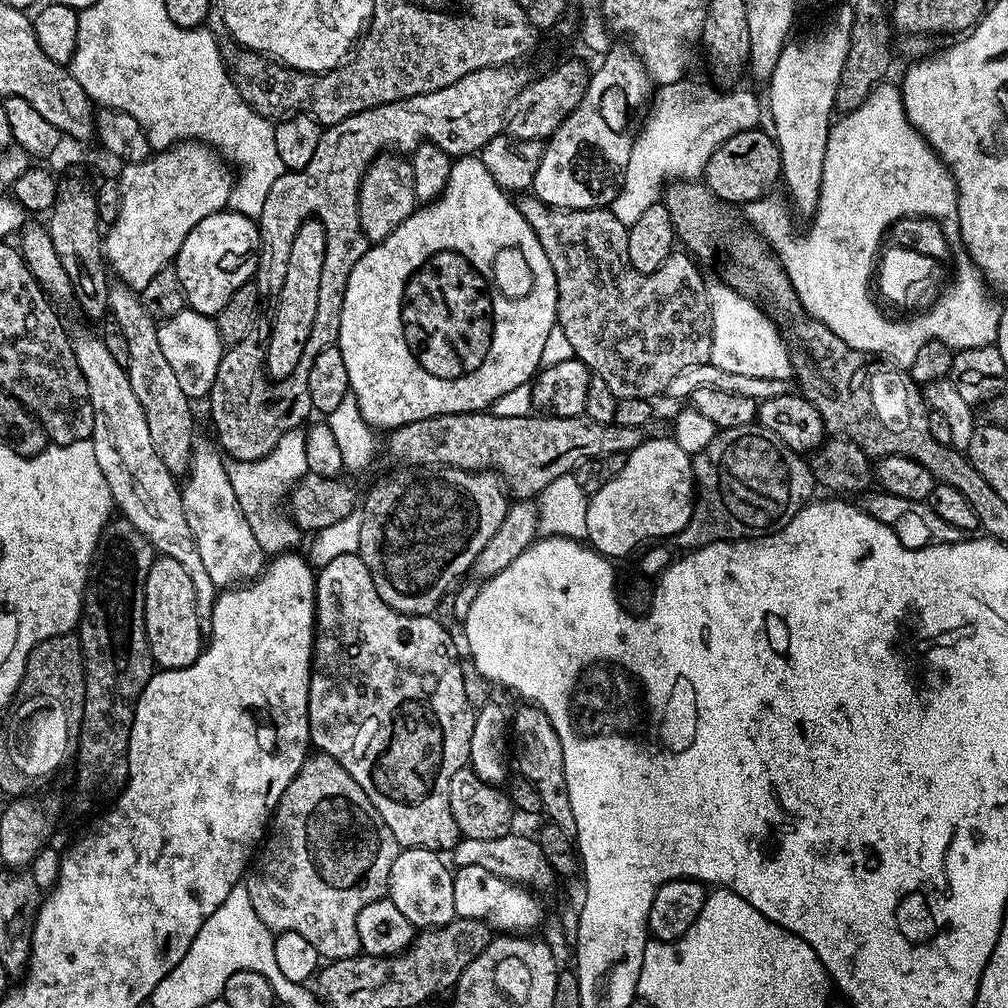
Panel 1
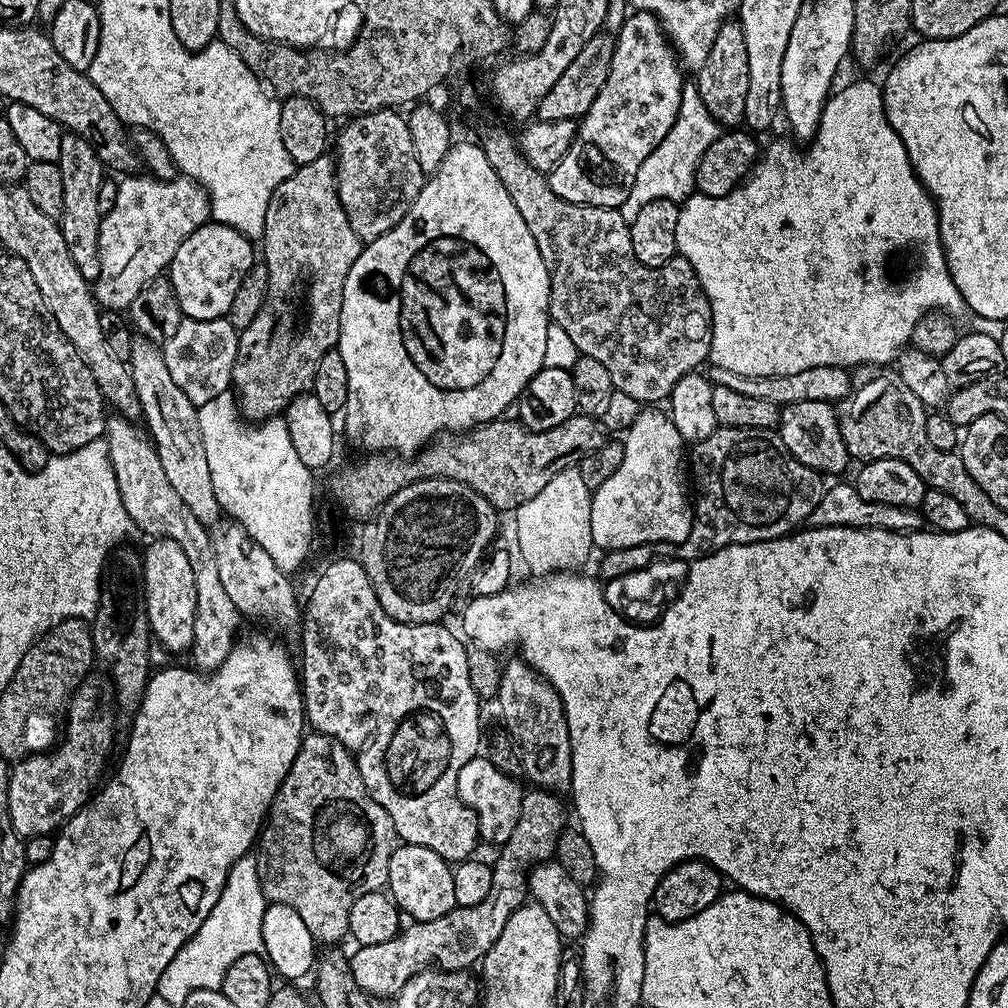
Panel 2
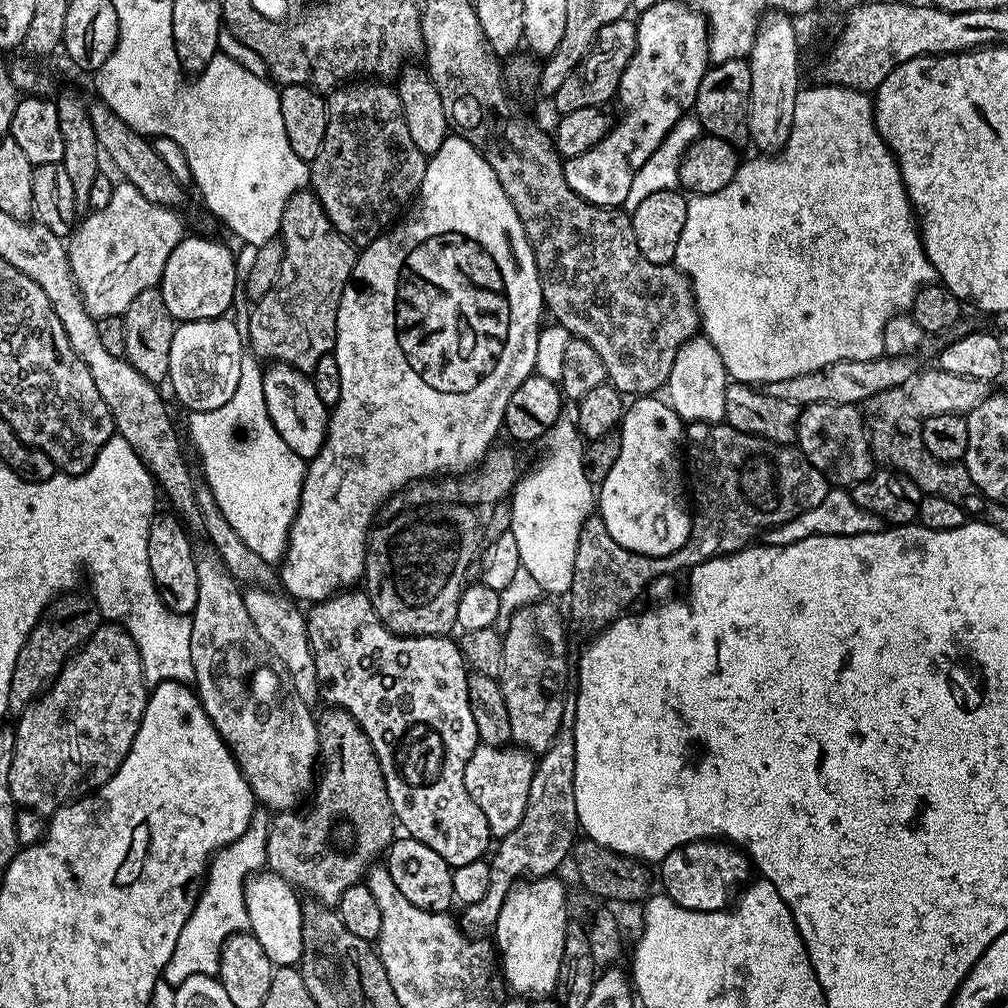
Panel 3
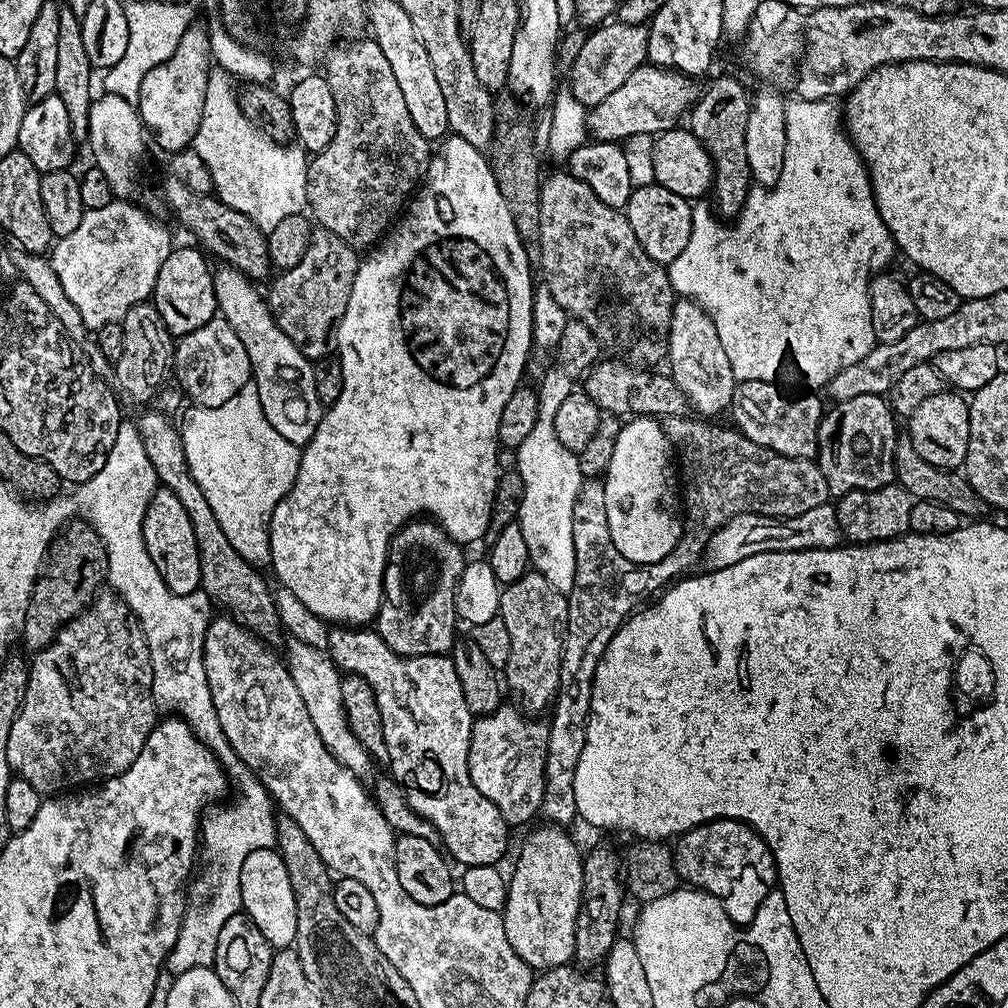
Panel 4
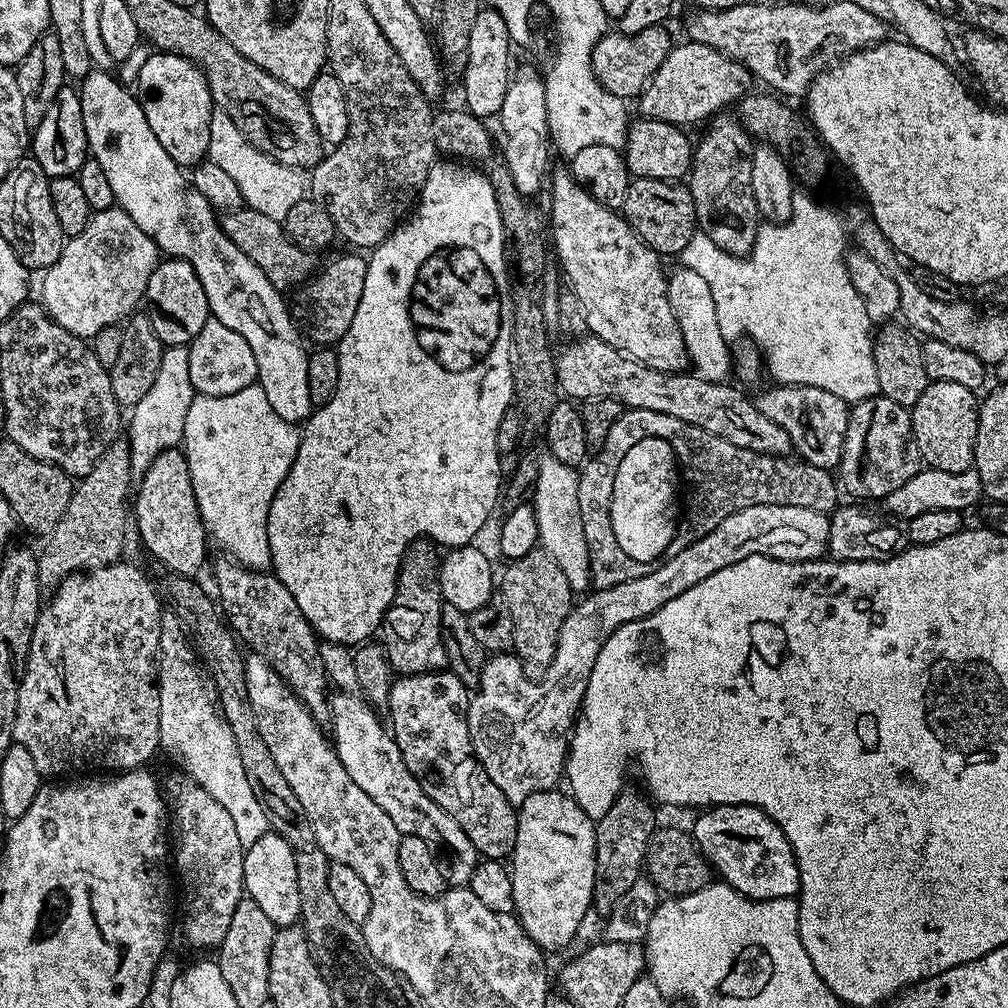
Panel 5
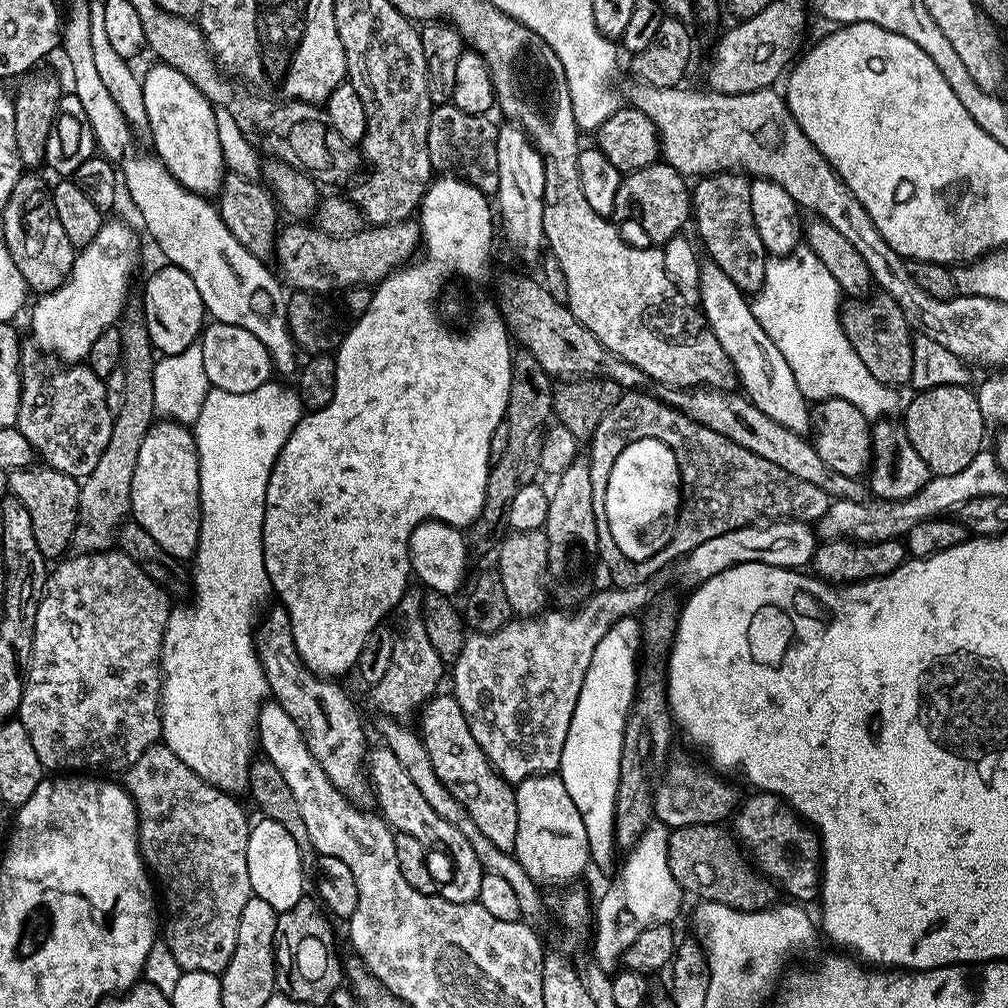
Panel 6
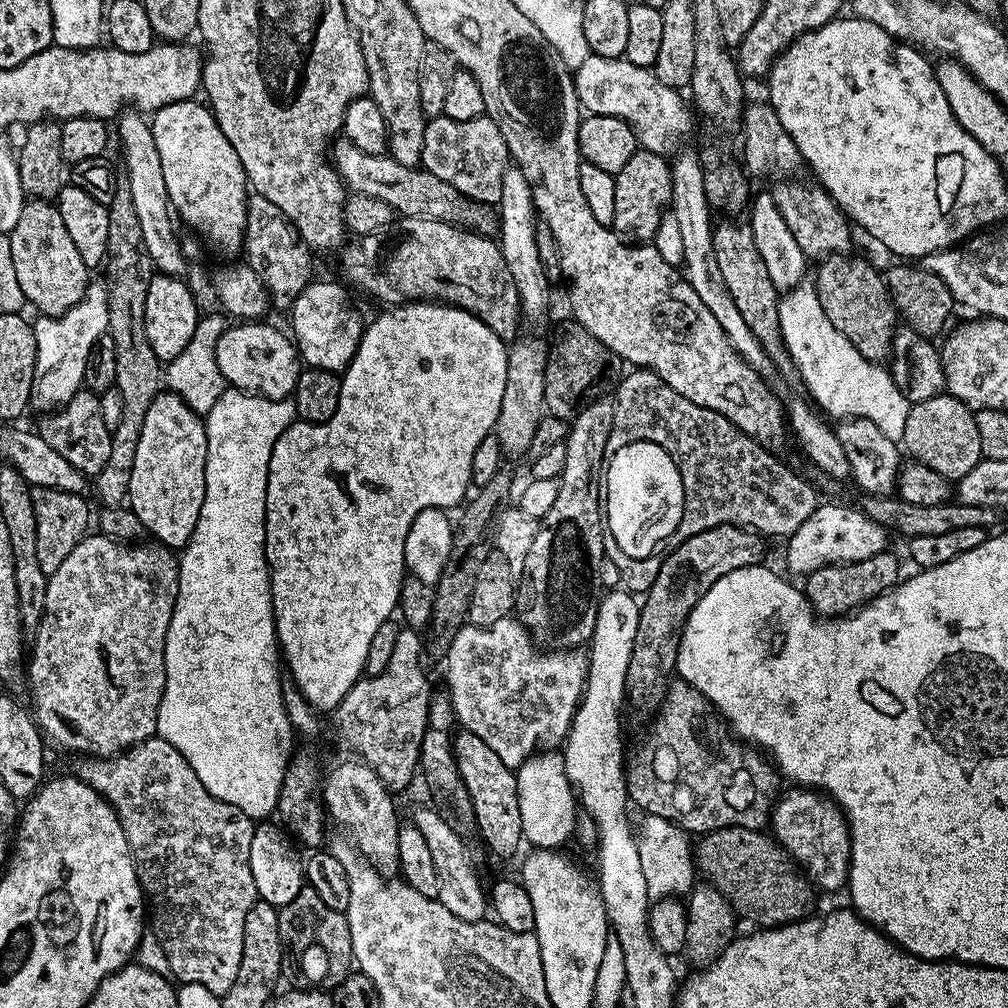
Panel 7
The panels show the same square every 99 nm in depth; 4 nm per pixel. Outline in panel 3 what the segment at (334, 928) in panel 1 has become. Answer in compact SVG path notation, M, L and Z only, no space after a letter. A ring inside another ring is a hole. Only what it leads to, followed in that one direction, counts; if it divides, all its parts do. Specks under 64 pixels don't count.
M328 706L323 710L316 729L324 773L321 776L319 773L311 797L312 809L304 813L280 810L271 817L266 868L301 893L313 892L319 903L336 906L342 894L350 890L350 886L361 883L368 869L379 861L376 859L387 853L394 839L394 817L382 766L370 738L345 708Z

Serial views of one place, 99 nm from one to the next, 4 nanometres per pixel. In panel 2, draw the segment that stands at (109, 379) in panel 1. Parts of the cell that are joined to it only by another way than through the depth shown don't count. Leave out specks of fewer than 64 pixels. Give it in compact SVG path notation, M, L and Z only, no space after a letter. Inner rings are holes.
M112 414L106 420L106 439L108 441L108 460L114 470L114 478L118 482L118 488L122 494L122 500L126 506L126 512L130 514L133 525L145 532L148 538L170 538L186 550L186 558L190 561L190 567L194 570L194 590L196 591L196 613L194 614L194 638L190 649L191 663L197 669L205 673L213 672L232 653L238 636L236 631L240 628L242 617L239 610L230 602L229 595L226 594L225 587L222 586L222 578L218 578L218 562L214 558L212 549L212 538L209 529L194 518L190 509L182 502L181 496L170 486L166 473L162 470L162 463L156 453L156 447L151 439L146 435L143 427L137 426L128 417L119 414Z

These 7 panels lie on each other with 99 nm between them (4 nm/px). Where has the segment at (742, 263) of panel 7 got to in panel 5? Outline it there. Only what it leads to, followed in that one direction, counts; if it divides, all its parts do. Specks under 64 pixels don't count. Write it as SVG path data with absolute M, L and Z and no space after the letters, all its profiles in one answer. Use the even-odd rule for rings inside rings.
M717 115L707 125L704 137L695 141L686 187L694 202L699 231L704 232L714 246L726 250L726 254L746 256L752 251L758 227L754 186L750 186L754 140L735 115L728 115Z

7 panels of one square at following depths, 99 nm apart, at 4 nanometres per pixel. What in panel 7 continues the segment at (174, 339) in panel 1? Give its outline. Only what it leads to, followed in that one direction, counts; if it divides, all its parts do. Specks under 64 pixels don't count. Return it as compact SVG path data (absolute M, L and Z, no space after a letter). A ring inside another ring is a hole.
M236 322L221 331L216 343L218 370L233 389L265 396L271 400L287 400L296 391L302 361L291 335L279 332L264 322Z

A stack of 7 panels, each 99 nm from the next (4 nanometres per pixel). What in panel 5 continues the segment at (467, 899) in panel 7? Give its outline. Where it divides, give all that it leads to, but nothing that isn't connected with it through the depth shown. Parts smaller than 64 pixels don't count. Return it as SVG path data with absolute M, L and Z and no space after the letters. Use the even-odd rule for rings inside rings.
M339 690L331 693L330 740L335 747L336 757L342 762L346 774L350 774L350 778L354 778L354 782L358 782L358 786L362 786L362 790L366 790L366 794L370 794L370 798L374 798L374 802L378 802L378 806L386 810L388 817L394 821L394 826L398 826L401 836L421 836L437 853L445 852L448 855L448 861L443 861L442 864L442 876L449 885L467 886L478 863L476 848L470 842L470 838L466 838L462 826L458 826L455 818L424 793L422 786L416 781L416 775L406 766L391 731L385 725L383 728L379 718L372 712L375 712L373 707L359 695Z

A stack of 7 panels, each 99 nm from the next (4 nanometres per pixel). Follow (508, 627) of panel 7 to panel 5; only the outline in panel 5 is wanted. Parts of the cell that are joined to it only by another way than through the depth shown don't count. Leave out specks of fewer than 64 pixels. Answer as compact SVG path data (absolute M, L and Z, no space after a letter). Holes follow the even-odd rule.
M781 504L746 506L730 514L722 522L718 522L718 526L710 530L710 534L698 538L690 546L679 548L671 553L645 576L630 578L626 582L614 585L613 588L596 588L593 596L586 597L581 604L579 601L562 622L562 630L558 634L556 643L556 653L540 681L531 680L524 673L520 659L515 654L489 655L484 662L480 687L471 693L468 702L468 733L472 739L472 756L484 767L484 772L488 775L485 776L487 783L498 786L498 790L502 790L502 794L513 806L526 802L530 794L555 789L559 785L556 783L559 780L561 783L566 772L570 733L584 703L590 670L594 670L594 662L602 646L610 638L610 634L614 634L619 624L634 622L654 614L654 610L666 606L670 598L678 598L678 594L686 594L686 590L690 590L690 586L698 586L702 578L710 578L710 574L718 574L718 570L726 570L726 566L734 566L734 562L742 562L742 558L769 556L775 560L819 560L828 551L830 534L828 521L829 517L825 513L810 510L806 506L782 506Z

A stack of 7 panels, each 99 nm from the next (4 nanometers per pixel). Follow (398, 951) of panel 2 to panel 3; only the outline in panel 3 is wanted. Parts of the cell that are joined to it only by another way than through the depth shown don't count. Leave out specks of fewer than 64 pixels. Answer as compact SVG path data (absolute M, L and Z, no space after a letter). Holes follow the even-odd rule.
M565 707L562 724L554 742L550 742L546 751L539 753L534 778L530 782L530 798L526 798L526 814L522 814L522 822L518 822L518 826L514 826L510 834L503 836L491 853L490 886L486 888L486 894L478 902L467 905L461 911L464 913L459 913L458 923L465 932L491 933L498 922L502 902L506 902L512 888L525 878L553 875L557 871L556 867L564 859L567 861L571 857L572 845L578 839L578 821L574 802L575 717L575 707Z

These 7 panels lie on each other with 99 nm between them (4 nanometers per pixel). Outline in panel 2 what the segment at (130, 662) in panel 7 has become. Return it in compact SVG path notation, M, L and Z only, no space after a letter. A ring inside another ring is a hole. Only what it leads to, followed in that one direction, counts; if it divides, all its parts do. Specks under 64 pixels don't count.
M92 682L81 684L66 705L68 721L65 724L63 721L62 735L55 747L47 752L33 752L11 765L10 822L17 834L25 840L35 836L53 835L97 791L105 775L104 767L108 764L108 755L112 752L111 722L92 720L99 708L99 690Z

